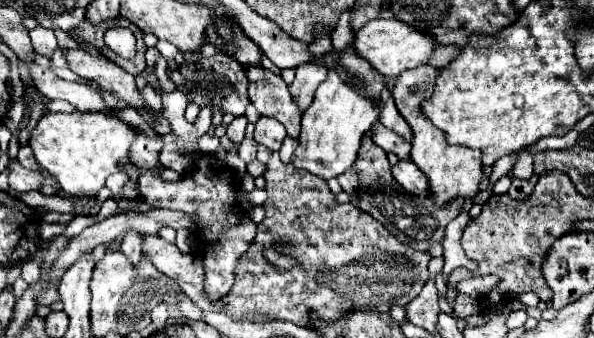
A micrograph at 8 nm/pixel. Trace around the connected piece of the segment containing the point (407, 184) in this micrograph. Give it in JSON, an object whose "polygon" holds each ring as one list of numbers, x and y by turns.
{"polygon":[[398,161,396,167,392,167,392,175,396,175,396,181,406,191,412,191,418,197,430,197,430,183,428,177,416,167,412,161]]}

